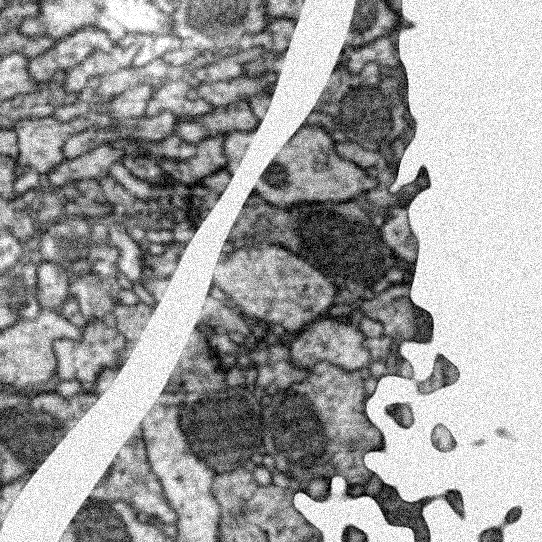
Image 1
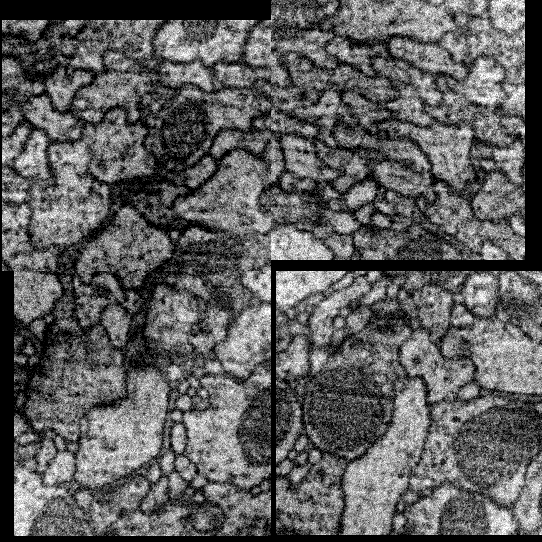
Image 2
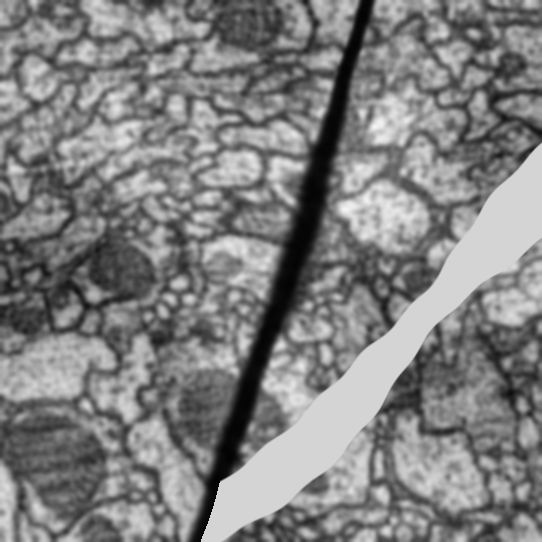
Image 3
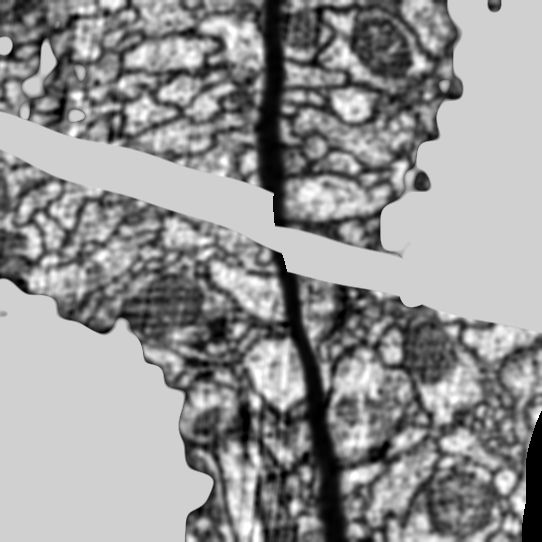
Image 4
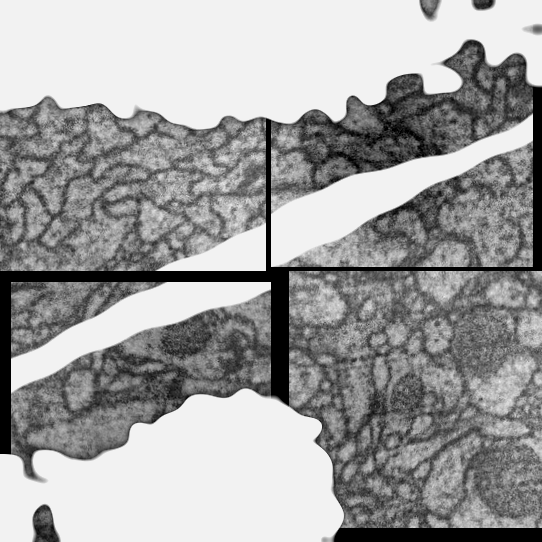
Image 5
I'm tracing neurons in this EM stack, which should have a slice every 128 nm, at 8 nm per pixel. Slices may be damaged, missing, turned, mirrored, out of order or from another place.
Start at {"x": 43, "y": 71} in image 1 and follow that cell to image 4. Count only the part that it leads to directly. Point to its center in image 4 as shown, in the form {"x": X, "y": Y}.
{"x": 181, "y": 53}

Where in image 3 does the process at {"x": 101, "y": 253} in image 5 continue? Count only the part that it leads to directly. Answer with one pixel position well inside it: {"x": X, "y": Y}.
{"x": 82, "y": 233}

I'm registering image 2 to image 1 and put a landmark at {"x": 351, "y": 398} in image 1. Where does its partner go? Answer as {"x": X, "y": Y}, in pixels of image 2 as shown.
{"x": 222, "y": 382}

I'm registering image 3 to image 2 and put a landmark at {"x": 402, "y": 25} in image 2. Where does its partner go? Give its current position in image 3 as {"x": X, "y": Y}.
{"x": 111, "y": 18}

